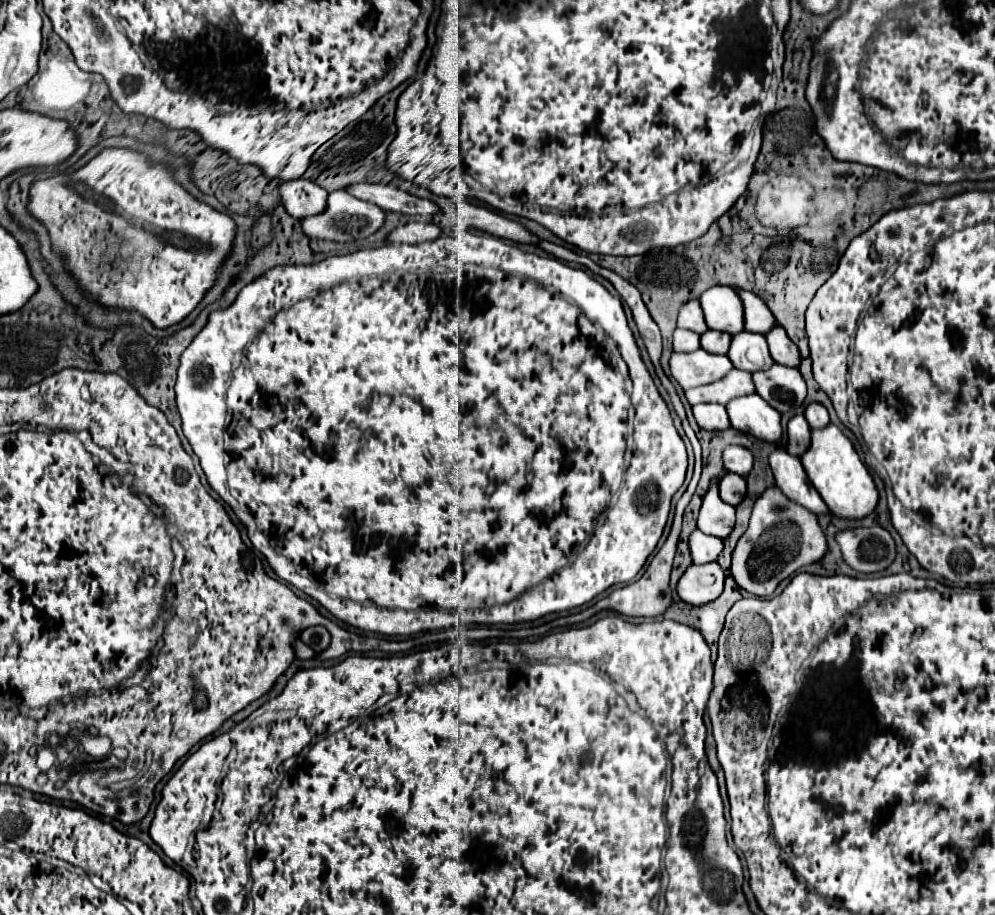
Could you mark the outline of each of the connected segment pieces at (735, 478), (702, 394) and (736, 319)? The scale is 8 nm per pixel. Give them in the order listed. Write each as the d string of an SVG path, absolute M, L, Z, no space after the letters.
M727 472L723 476L723 480L719 484L719 494L721 494L723 502L729 502L731 506L737 506L745 498L745 492L747 492L747 484L745 484L743 476L733 474L733 472Z
M733 368L721 380L715 380L711 384L705 384L705 386L699 386L699 388L685 390L685 396L687 396L691 406L699 404L699 402L727 404L733 396L743 396L743 394L749 394L749 392L755 392L749 372Z
M713 286L699 296L707 328L721 332L741 332L743 312L741 298L729 286Z

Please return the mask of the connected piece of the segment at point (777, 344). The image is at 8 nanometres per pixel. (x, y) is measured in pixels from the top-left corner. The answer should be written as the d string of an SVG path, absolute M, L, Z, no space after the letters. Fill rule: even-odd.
M775 324L767 334L765 340L769 344L769 352L771 358L779 364L789 364L789 366L799 366L799 352L797 346L791 342L791 338L787 336L787 332L783 330L783 326Z

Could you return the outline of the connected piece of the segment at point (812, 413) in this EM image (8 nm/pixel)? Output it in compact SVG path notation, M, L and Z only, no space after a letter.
M809 402L807 408L805 408L805 418L809 422L811 428L821 428L823 424L829 422L829 414L827 414L827 408L821 406L821 402Z

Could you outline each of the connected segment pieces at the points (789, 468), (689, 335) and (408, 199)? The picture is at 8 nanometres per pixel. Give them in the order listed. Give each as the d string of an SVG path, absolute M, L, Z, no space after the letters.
M775 448L769 454L769 466L775 474L775 484L781 488L781 492L785 492L785 496L791 496L789 500L809 508L813 514L827 514L827 504L809 482L797 456L791 456L785 448Z
M677 328L673 332L673 348L677 352L693 352L699 348L699 334L693 330Z
M351 184L345 188L345 192L353 194L355 198L361 198L365 202L373 202L375 206L379 206L385 212L401 212L401 214L435 214L439 212L437 204L433 204L431 200L423 200L417 198L409 192L403 192L395 186L389 184Z

